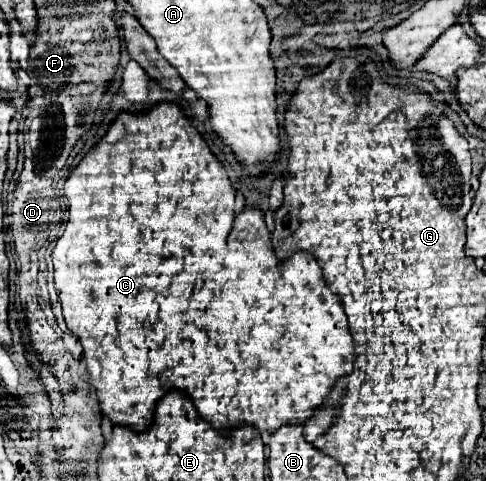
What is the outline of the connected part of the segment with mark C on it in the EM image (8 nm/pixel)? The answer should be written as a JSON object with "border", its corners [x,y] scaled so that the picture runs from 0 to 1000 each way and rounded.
{"border":[[[329,212],[288,237],[251,229],[239,241],[239,249],[222,262],[222,274],[210,283],[210,291],[185,308],[185,316],[165,333],[165,341],[136,370],[132,403],[144,416],[140,428],[144,453],[107,528],[111,586],[123,615],[132,665],[140,682],[169,711],[177,765],[185,773],[185,798],[202,815],[206,852],[226,869],[230,881],[267,886],[280,898],[300,894],[313,877],[321,836],[358,802],[391,819],[412,865],[449,894],[469,894],[506,877],[506,881],[523,881],[535,898],[543,894],[564,898],[580,881],[630,877],[642,865],[642,852],[667,836],[667,827],[679,815],[679,802],[700,782],[724,773],[728,715],[716,686],[712,653],[700,632],[700,620],[683,611],[679,599],[671,599],[654,541],[638,524],[605,524],[593,541],[568,536],[543,462],[543,441],[527,428],[502,428],[502,437],[481,453],[481,470],[477,470],[481,391],[469,370],[469,358],[461,341],[432,316],[424,291],[403,270],[403,262],[395,262],[374,220],[358,212]]]}

